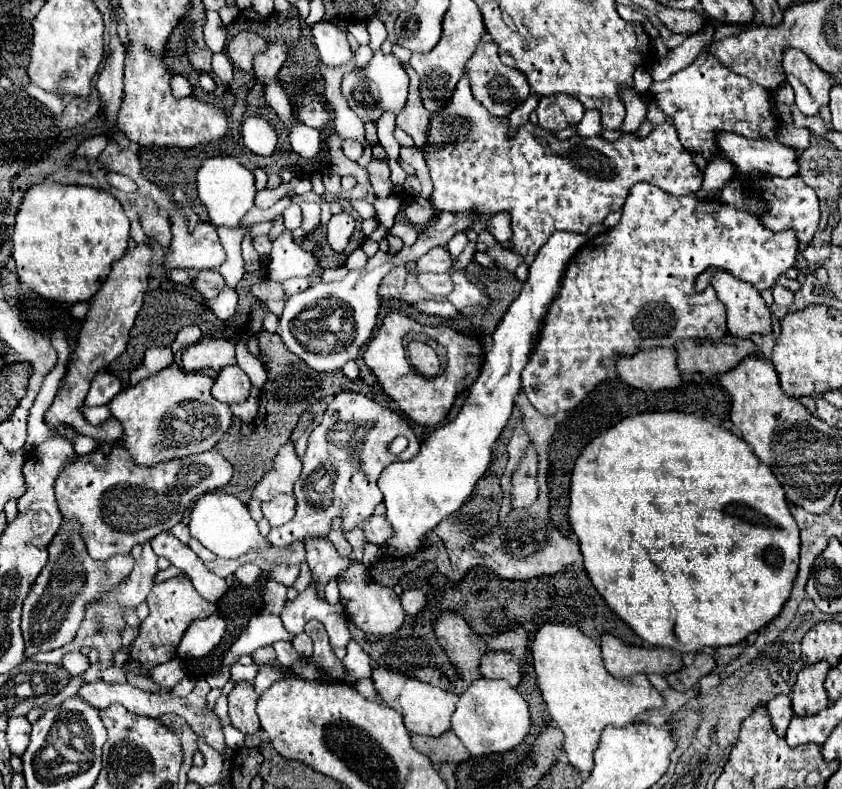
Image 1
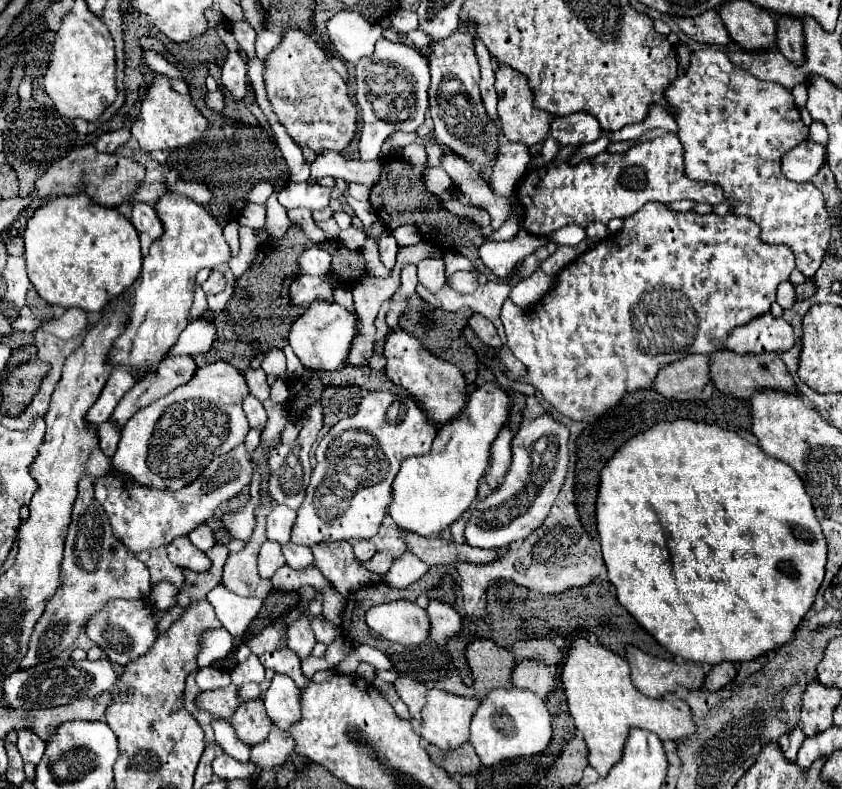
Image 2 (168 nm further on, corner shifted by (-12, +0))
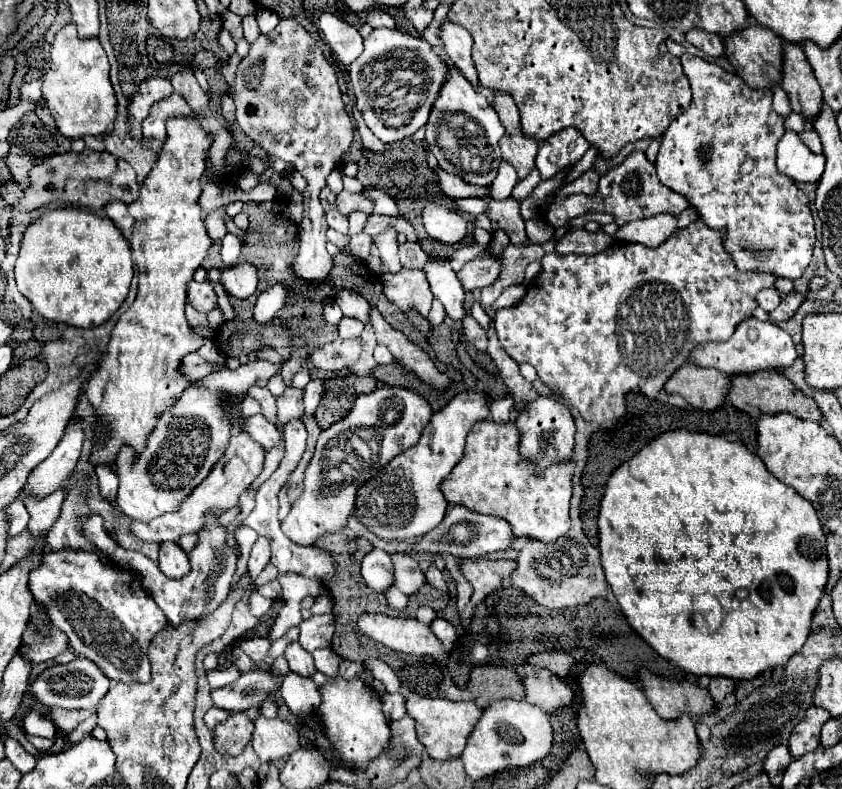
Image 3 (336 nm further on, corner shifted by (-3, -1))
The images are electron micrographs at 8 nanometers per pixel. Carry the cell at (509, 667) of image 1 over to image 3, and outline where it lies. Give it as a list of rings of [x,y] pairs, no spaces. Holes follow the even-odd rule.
[[[537,670],[529,674],[523,680],[523,686],[527,694],[525,700],[539,706],[547,714],[571,706],[575,694],[573,686],[567,680],[553,674],[551,670]]]

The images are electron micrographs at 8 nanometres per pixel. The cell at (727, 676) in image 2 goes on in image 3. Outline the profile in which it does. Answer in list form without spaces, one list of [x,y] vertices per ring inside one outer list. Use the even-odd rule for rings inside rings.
[[[711,678],[709,694],[713,696],[715,702],[723,702],[727,694],[735,692],[735,688],[737,688],[737,682],[731,678]]]

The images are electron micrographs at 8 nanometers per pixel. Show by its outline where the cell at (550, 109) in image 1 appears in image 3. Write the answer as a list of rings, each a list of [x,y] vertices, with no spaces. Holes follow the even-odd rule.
[[[565,128],[563,132],[557,132],[549,140],[545,140],[535,160],[541,180],[549,180],[559,172],[573,168],[589,150],[589,146],[591,144],[583,140],[579,132],[575,132],[575,128]]]

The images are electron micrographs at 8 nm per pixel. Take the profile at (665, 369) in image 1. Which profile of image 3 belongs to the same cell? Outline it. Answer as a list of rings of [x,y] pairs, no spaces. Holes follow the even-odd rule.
[[[687,362],[671,380],[667,380],[665,392],[681,394],[695,410],[711,412],[721,408],[731,392],[731,376],[725,376],[715,368],[699,368]]]

